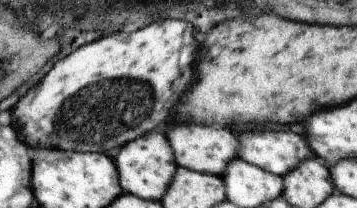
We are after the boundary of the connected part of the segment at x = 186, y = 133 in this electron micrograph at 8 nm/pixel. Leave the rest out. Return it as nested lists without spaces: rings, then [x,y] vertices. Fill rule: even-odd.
[[[182,124],[182,126],[176,126],[168,134],[167,139],[172,145],[178,166],[186,167],[193,171],[222,176],[230,162],[240,158],[237,153],[237,136],[234,136],[234,132],[230,132],[228,128],[222,128],[222,126]]]

